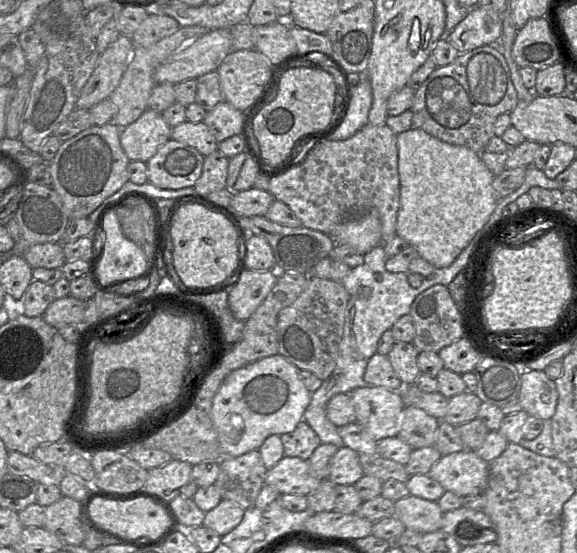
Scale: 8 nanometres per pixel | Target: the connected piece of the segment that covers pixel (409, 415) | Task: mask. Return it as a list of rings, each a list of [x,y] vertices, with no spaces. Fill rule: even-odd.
[[[406,406],[398,437],[413,449],[435,446],[439,421],[420,408]]]

